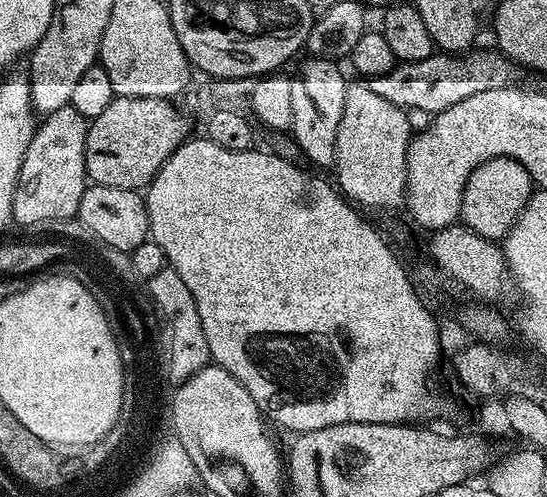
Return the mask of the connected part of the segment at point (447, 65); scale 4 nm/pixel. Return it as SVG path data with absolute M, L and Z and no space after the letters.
M497 48L478 49L451 55L445 51L436 51L428 59L404 61L395 64L392 71L379 77L369 78L368 84L376 95L388 99L388 103L398 106L403 111L419 109L425 115L433 115L452 107L452 103L460 103L468 99L468 95L476 95L480 91L505 89L510 77L512 61Z

